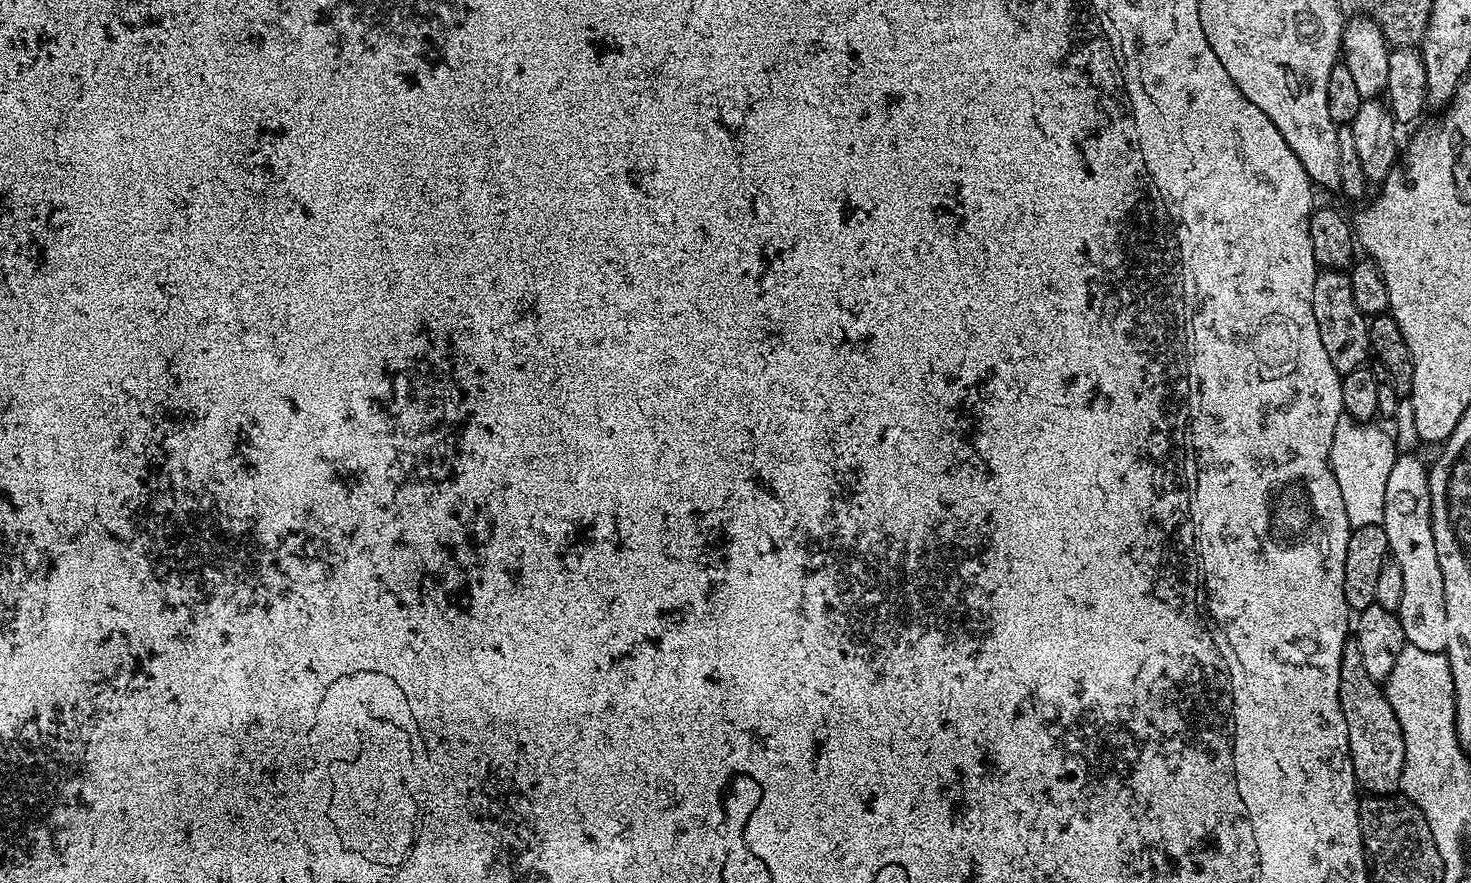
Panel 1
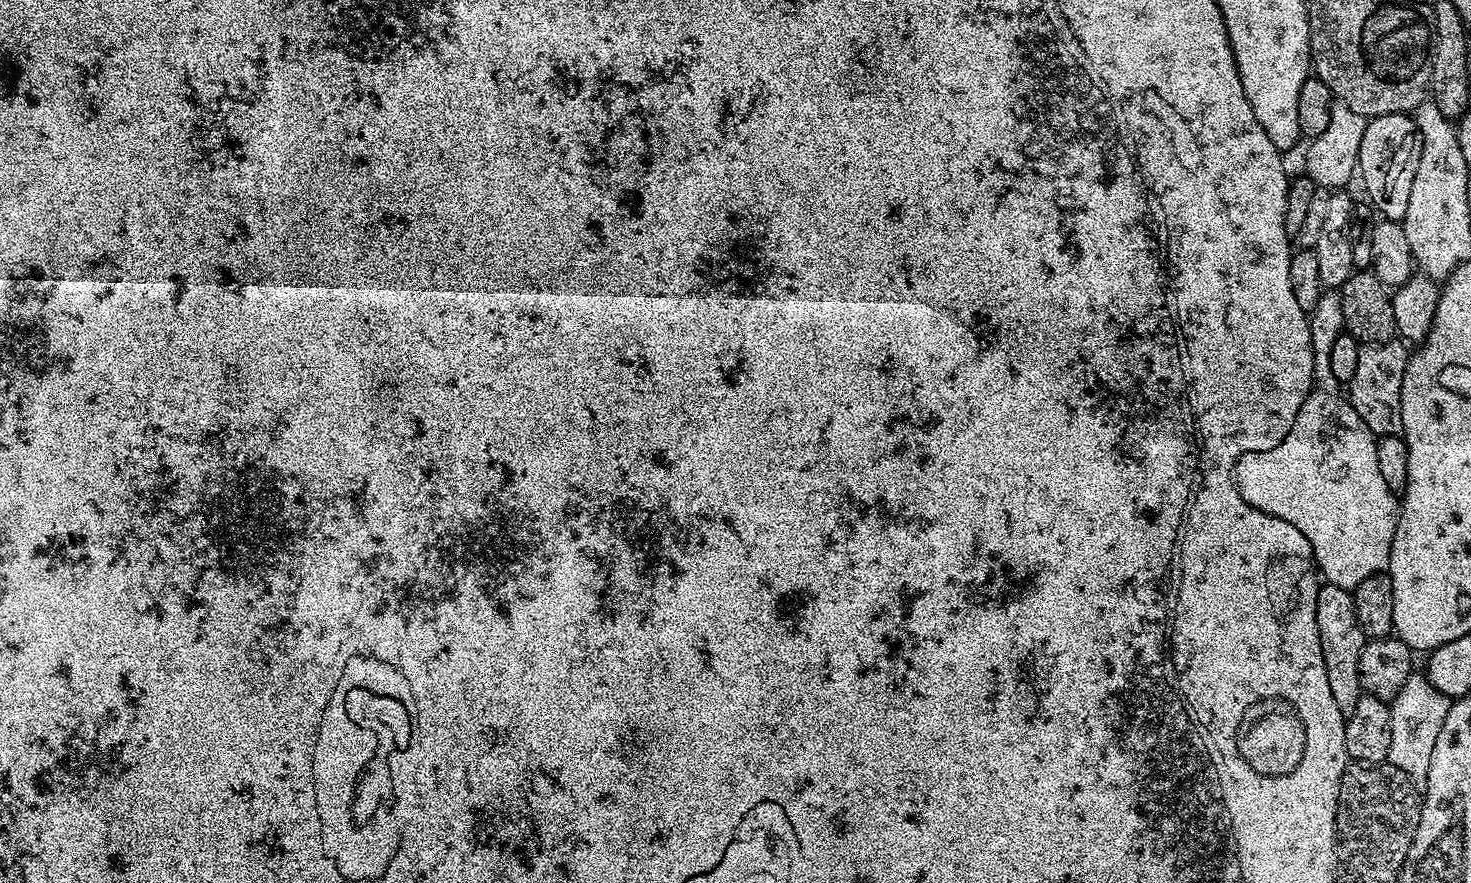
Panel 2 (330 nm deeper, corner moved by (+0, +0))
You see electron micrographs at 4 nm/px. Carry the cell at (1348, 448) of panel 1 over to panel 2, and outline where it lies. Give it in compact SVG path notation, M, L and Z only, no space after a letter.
M1321 291L1320 301L1308 316L1308 325L1314 354L1314 380L1306 402L1302 402L1302 410L1298 410L1294 426L1288 428L1288 433L1279 442L1255 452L1243 453L1234 461L1234 483L1248 507L1278 517L1281 522L1293 524L1306 534L1319 575L1327 583L1355 590L1358 582L1387 569L1400 517L1400 500L1397 493L1386 486L1382 473L1378 471L1377 437L1358 416L1334 374L1330 374L1330 346L1334 346L1334 338L1344 332L1339 291Z

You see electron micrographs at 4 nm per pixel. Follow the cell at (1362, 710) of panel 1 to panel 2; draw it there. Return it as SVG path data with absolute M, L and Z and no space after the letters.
M1321 583L1316 599L1316 617L1318 618L1318 638L1322 642L1322 662L1326 666L1330 694L1334 694L1334 702L1338 702L1338 710L1347 714L1354 710L1354 706L1358 706L1362 695L1358 658L1366 643L1362 626L1358 626L1352 592L1342 586Z

